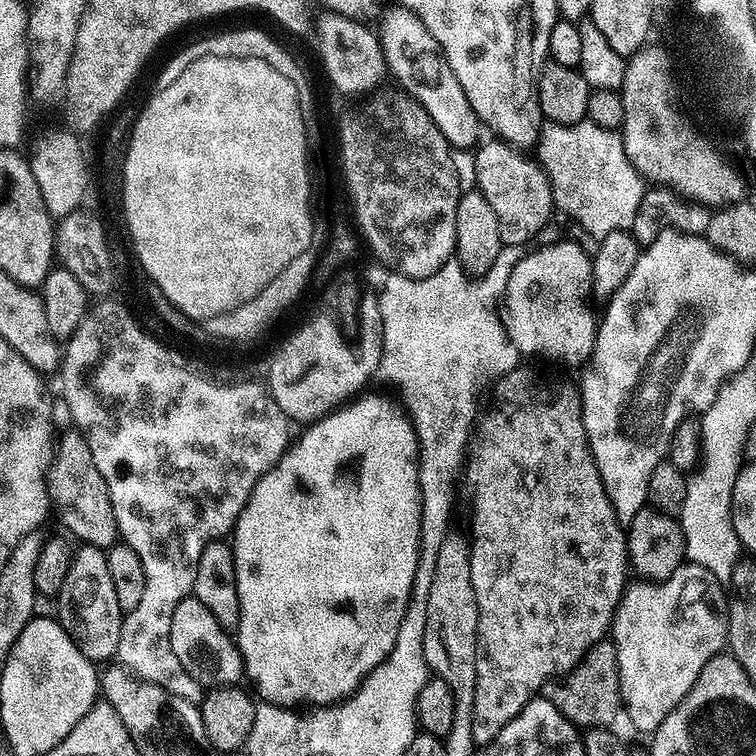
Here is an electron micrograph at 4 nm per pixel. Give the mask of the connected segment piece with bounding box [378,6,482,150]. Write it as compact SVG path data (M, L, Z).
M394 6L386 9L382 16L383 12L379 17L378 35L385 69L397 80L395 83L413 96L430 118L434 118L434 126L442 130L442 138L446 138L453 149L475 149L482 140L480 119L466 98L466 90L462 90L462 82L454 78L454 70L450 70L434 34L430 34L430 30L426 30L424 23L408 8Z

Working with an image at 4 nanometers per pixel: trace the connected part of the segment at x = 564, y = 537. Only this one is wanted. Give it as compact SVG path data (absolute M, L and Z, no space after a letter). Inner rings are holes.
M518 366L495 381L496 396L504 400L484 420L480 428L480 441L476 444L476 453L471 453L472 484L476 487L476 497L472 500L472 532L470 558L470 582L478 598L478 655L476 657L476 685L474 686L474 706L472 707L472 737L477 746L490 746L502 734L504 727L515 718L553 678L563 677L584 655L592 649L593 644L605 639L612 627L612 615L615 614L624 589L630 580L630 557L626 532L618 522L612 509L612 503L602 486L598 466L592 457L592 451L586 438L582 422L582 402L580 390L575 383L559 380L556 376L547 376L536 368Z

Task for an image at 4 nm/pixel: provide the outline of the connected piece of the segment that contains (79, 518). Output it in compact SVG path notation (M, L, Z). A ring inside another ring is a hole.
M79 430L71 431L59 433L55 455L52 457L51 468L48 471L51 507L55 515L60 515L65 528L63 531L69 537L77 536L80 544L89 544L107 550L115 546L120 535L112 509L110 490L95 468L86 438Z

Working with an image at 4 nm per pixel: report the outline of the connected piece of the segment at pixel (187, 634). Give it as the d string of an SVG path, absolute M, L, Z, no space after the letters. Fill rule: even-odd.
M193 595L174 606L174 618L170 622L170 646L178 662L182 662L186 674L190 674L190 678L197 680L205 690L239 685L240 676L242 680L245 675L244 660L235 639Z

